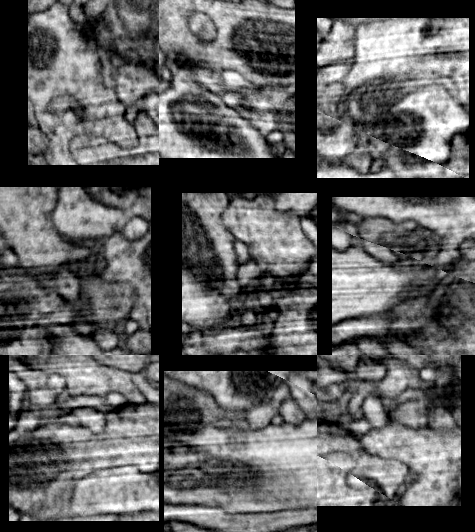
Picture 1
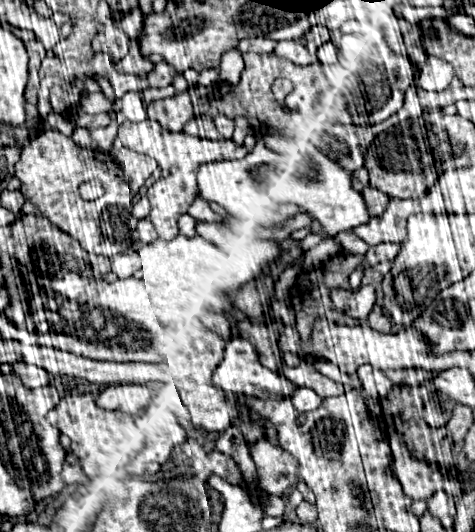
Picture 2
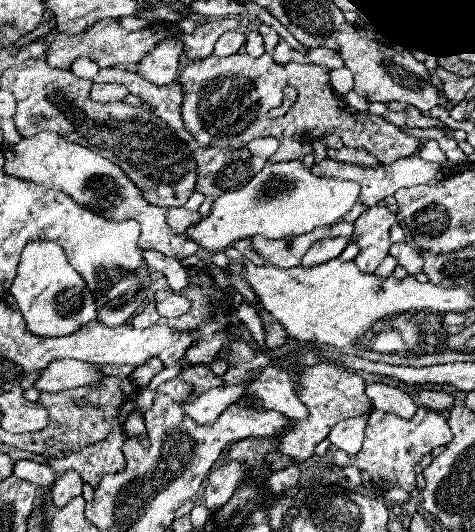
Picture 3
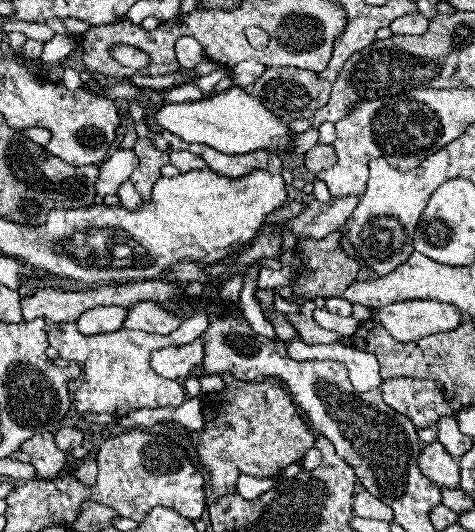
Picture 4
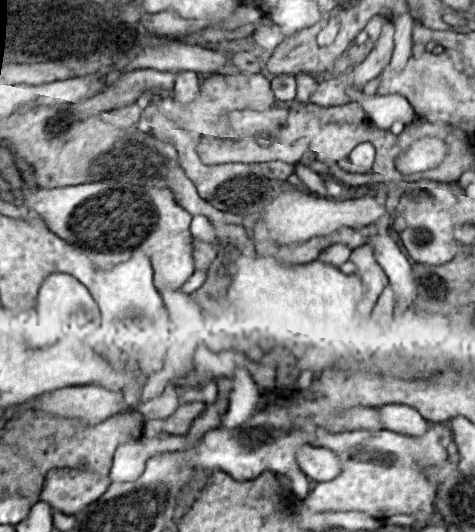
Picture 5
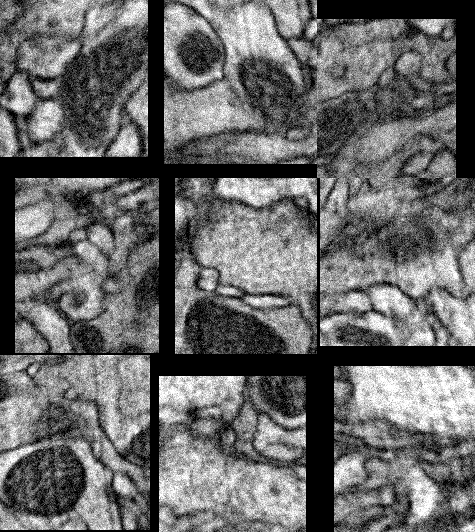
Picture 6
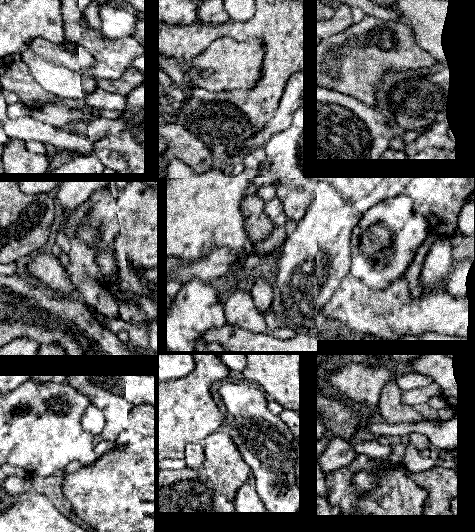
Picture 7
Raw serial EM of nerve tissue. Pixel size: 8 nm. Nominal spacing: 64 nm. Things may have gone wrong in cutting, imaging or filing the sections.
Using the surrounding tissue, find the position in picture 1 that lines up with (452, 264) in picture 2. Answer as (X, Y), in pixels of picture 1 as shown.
(399, 75)

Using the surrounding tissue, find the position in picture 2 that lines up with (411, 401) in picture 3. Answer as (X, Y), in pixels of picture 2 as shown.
(95, 393)

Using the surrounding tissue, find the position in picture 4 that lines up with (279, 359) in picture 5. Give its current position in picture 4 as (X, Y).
(217, 270)

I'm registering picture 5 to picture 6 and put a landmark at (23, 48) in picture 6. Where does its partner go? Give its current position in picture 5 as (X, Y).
(50, 479)

